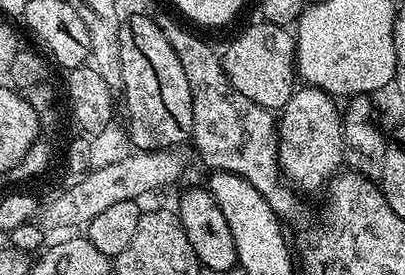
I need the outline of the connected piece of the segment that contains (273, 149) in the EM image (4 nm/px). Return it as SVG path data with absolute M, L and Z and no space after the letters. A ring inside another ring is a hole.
M171 18L158 19L160 28L172 45L177 59L181 60L181 67L185 70L185 77L189 82L189 91L192 92L192 132L191 138L195 142L194 153L197 158L208 166L211 172L229 172L241 176L241 180L249 180L265 200L269 200L269 208L279 215L280 219L287 220L290 214L299 210L299 202L295 199L296 191L285 181L285 175L279 164L279 132L277 118L272 111L267 110L261 104L253 104L249 96L241 96L237 88L227 79L227 73L223 70L220 55L207 42L202 42L195 34L182 30Z

